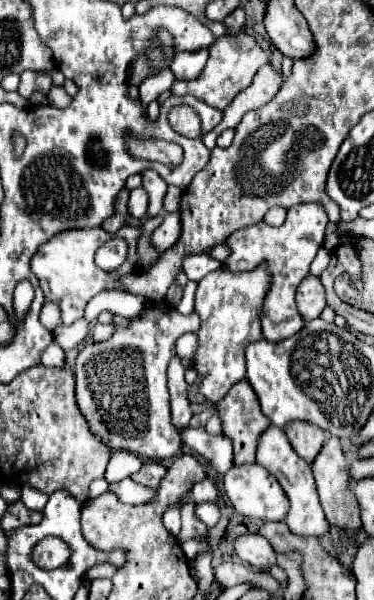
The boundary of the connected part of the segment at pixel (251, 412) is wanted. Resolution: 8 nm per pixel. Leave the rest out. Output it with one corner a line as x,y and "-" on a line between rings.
242,380
230,388
230,392
216,404
216,410
222,418
222,432
232,440
234,444
234,464
250,464
256,460
256,440
258,436
270,426
268,418
262,414
258,398
252,390
252,386

